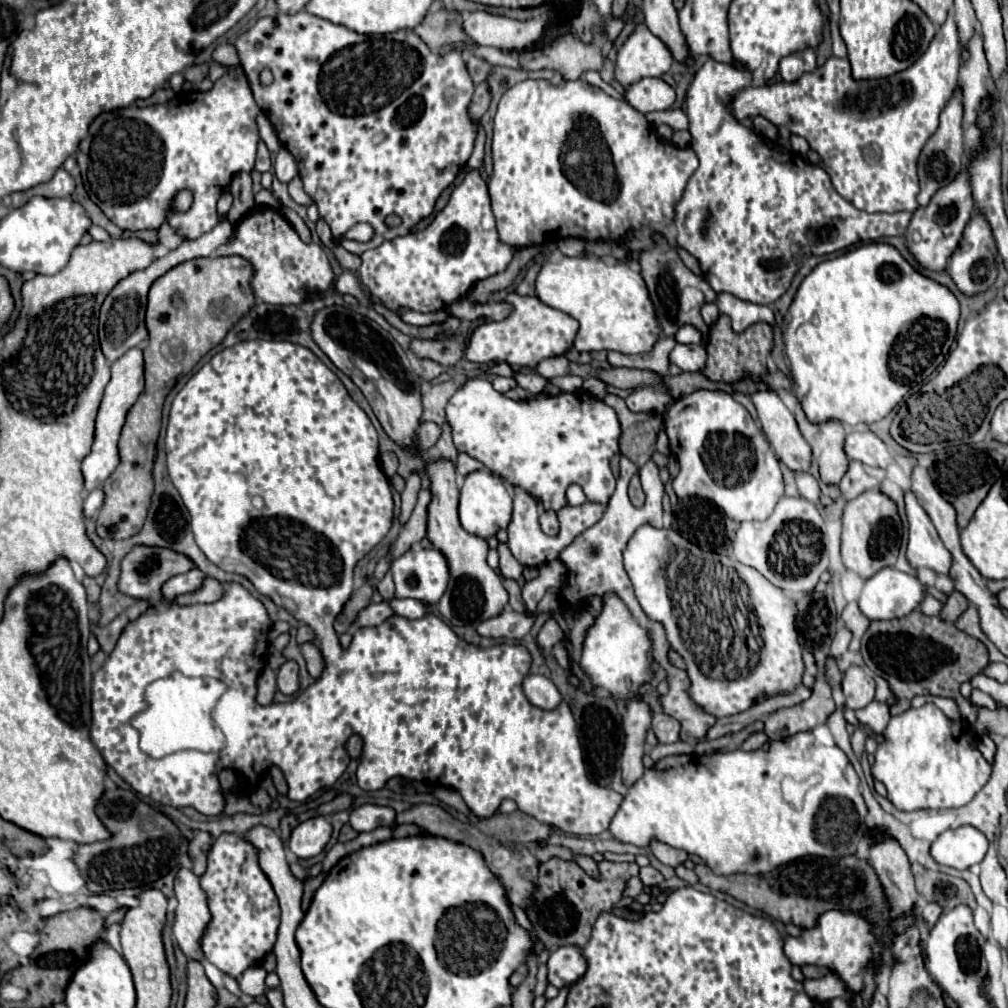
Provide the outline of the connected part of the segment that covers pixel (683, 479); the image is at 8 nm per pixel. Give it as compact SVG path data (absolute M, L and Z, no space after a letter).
M698 389L676 399L664 415L670 449L680 461L674 491L680 499L698 495L714 501L734 521L764 521L784 495L776 455L750 413L726 391Z

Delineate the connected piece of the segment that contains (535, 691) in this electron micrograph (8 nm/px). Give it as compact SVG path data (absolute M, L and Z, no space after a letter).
M526 675L522 689L528 701L542 709L554 709L562 701L556 685L544 675Z

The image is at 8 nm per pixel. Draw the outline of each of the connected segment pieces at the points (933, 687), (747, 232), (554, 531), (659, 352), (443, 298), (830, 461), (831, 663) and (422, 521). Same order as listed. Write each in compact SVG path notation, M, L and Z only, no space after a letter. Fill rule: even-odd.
M912 611L894 621L872 621L868 631L862 637L862 657L864 657L864 663L876 675L884 677L890 683L894 695L898 697L898 703L890 707L892 715L906 711L910 707L910 699L916 695L940 695L940 697L950 697L958 701L960 685L964 681L970 681L988 665L988 651L978 639L966 635L964 631L958 631L954 625L942 621L938 615L928 617L920 611Z
M706 61L686 97L686 115L690 121L692 149L700 159L700 167L690 177L682 201L676 205L676 231L678 245L694 255L700 263L704 279L716 293L728 291L738 299L770 305L792 283L794 273L800 267L804 255L828 255L848 249L856 243L870 243L882 237L904 235L912 213L866 213L856 209L844 197L836 193L828 173L820 165L812 165L800 153L780 153L767 141L760 139L754 129L742 125L730 115L730 103L740 89L752 85L752 73L740 71L728 63ZM766 261L782 261L782 267L766 267Z
M542 511L540 513L540 527L546 535L556 536L559 533L559 521L556 511Z
M662 337L650 353L642 355L624 355L618 351L608 351L608 361L614 367L632 367L632 369L654 369L656 373L668 373L668 355L676 345L674 337Z
M470 171L462 185L458 185L452 195L448 205L434 217L434 221L418 231L418 233L408 233L404 237L394 237L390 241L384 241L376 249L368 249L360 255L362 265L360 265L360 281L368 287L372 297L378 297L384 307L392 309L398 313L402 307L418 311L418 313L430 313L434 309L446 309L450 303L458 301L460 297L468 295L472 285L478 279L488 279L508 267L512 261L514 247L502 243L496 239L496 225L494 225L494 215L490 209L490 197L484 179L480 177L480 171Z
M800 405L794 411L800 433L812 447L812 459L818 463L820 481L828 485L838 485L848 469L846 453L842 453L842 441L846 437L844 427L838 421L828 421L826 425L810 425L802 417Z
M827 659L826 677L833 689L841 689L841 681L843 678L843 674L840 672L837 666L836 660Z
M422 489L420 495L418 495L418 503L410 515L410 519L404 523L396 543L392 545L390 549L390 555L384 557L378 567L376 567L376 579L380 581L384 575L386 575L386 569L388 569L388 563L396 557L400 557L402 553L406 553L414 543L420 543L422 537L426 537L426 521L428 521L428 505L430 505L430 499L432 499L432 493L430 489Z

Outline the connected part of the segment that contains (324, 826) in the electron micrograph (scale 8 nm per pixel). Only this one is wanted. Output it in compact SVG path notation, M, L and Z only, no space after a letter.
M312 817L304 823L300 823L288 841L288 849L298 857L298 859L310 859L316 857L326 843L330 841L332 825L326 817Z

